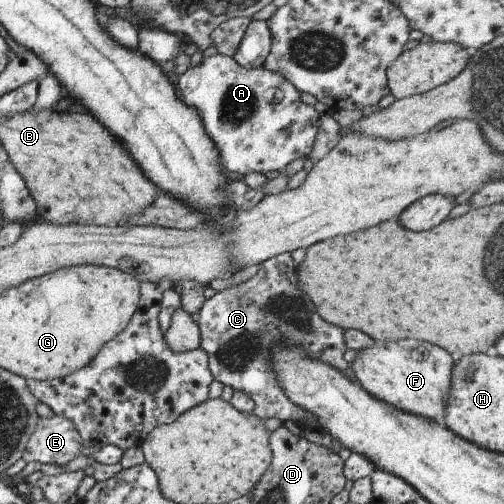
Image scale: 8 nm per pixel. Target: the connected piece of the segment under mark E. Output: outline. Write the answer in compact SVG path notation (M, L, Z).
M54 415L52 418L38 417L36 430L32 432L32 436L30 436L30 440L25 446L22 460L27 463L36 460L39 464L64 465L81 454L82 443L80 433L69 418L58 415Z

